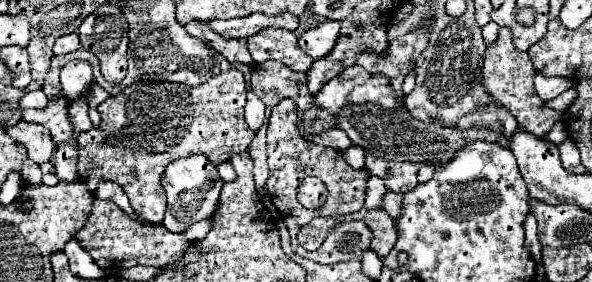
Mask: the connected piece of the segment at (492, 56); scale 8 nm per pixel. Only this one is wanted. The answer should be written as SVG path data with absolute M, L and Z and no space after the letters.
M503 27L499 29L499 37L497 37L497 43L495 45L489 45L487 51L485 51L485 63L483 63L483 87L487 91L491 91L491 95L499 101L499 105L507 107L513 117L517 119L519 127L531 131L533 135L537 137L545 137L551 127L561 121L563 113L559 111L553 111L549 109L539 97L537 93L533 91L533 75L535 75L535 69L531 65L531 59L525 51L519 51L515 45L513 45L513 35L511 35L511 29Z

